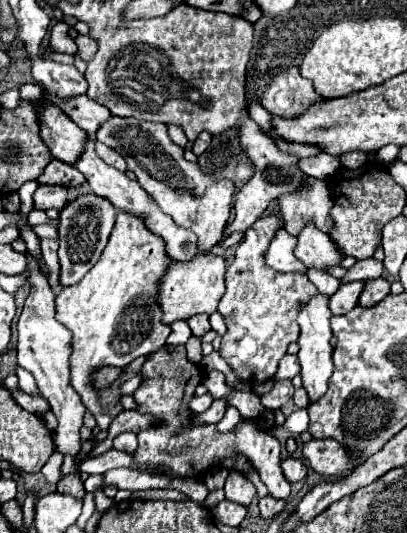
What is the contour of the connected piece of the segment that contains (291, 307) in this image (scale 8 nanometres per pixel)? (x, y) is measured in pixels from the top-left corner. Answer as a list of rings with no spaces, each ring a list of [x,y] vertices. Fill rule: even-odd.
[[[269,214],[261,216],[261,220],[245,232],[243,242],[237,246],[235,260],[227,268],[227,290],[219,300],[219,312],[227,324],[219,354],[245,384],[263,384],[275,376],[279,360],[287,354],[287,346],[299,338],[297,312],[301,304],[317,292],[307,276],[303,276],[303,290],[295,290],[297,274],[277,272],[265,264],[265,252],[279,228],[281,218]]]

